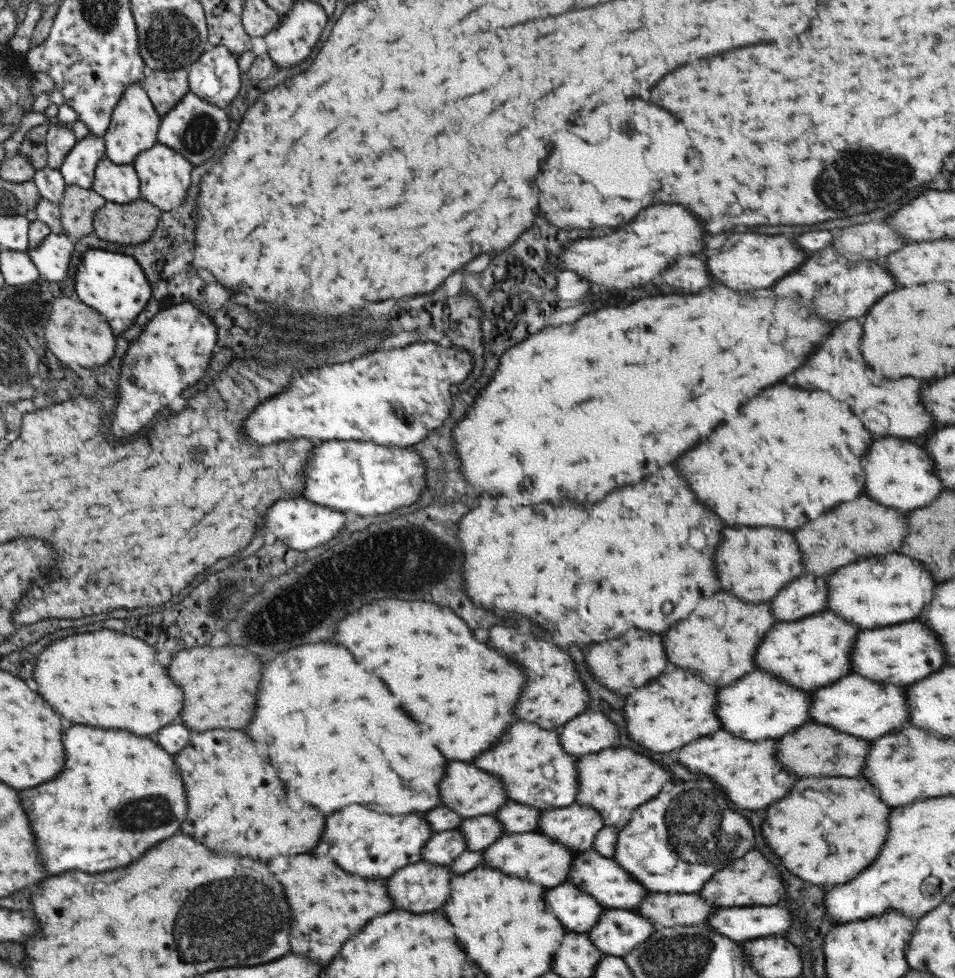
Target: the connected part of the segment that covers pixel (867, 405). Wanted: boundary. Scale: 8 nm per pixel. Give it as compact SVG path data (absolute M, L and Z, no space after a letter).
M848 320L830 332L826 342L808 358L806 366L794 372L792 380L800 388L818 388L832 394L838 400L852 404L852 412L862 420L862 424L874 436L898 436L898 438L914 438L936 428L934 418L922 406L922 388L926 386L920 378L900 378L886 380L876 376L876 372L866 364L862 352L858 350L858 342L862 338L862 324L858 320Z

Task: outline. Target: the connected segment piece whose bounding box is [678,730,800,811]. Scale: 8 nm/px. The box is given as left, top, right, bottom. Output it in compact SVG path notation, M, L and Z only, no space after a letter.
M720 730L682 748L678 752L678 762L694 772L704 772L712 776L738 808L752 808L757 811L784 798L800 778L796 774L790 776L782 770L782 764L776 760L776 742L778 740L748 742L730 732Z

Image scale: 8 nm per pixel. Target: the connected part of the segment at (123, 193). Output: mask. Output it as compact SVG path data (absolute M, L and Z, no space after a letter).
M108 158L97 164L92 188L113 203L130 203L141 198L140 181L135 168L130 164L114 164Z

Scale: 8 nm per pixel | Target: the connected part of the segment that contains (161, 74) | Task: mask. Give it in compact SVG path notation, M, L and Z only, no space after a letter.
M154 69L145 78L143 87L161 117L170 112L170 109L174 108L174 105L178 104L182 96L189 91L188 76L187 69L173 71Z

